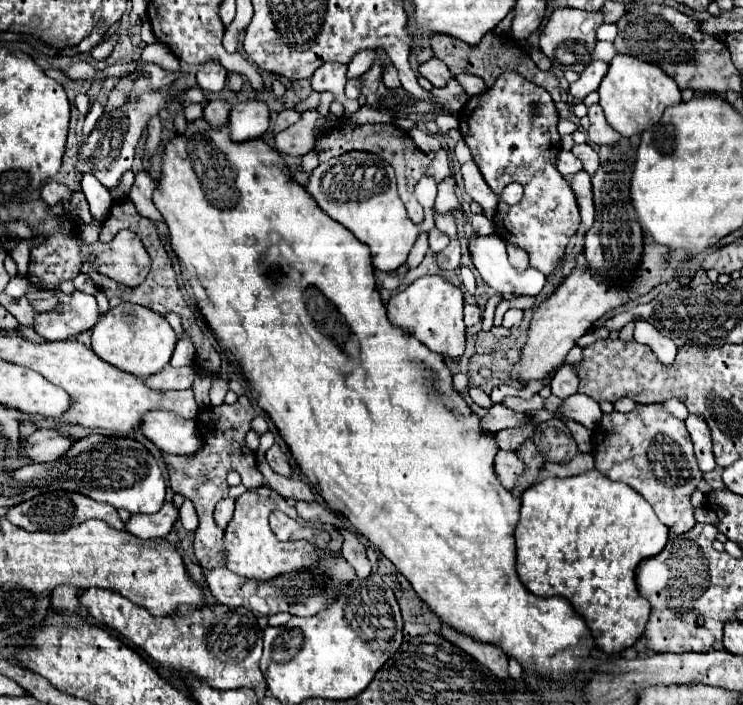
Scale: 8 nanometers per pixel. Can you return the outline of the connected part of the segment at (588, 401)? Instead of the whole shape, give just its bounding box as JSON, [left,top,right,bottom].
[557,393,603,429]

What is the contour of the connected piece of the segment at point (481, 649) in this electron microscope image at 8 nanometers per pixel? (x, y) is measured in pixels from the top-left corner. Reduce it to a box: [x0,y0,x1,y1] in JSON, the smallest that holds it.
[441,623,507,679]

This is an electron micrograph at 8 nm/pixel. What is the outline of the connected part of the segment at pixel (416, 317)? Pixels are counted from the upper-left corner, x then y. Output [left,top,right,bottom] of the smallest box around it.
[387,275,465,359]

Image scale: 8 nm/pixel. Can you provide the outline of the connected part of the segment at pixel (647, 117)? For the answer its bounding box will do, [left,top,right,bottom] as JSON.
[599,55,681,137]

